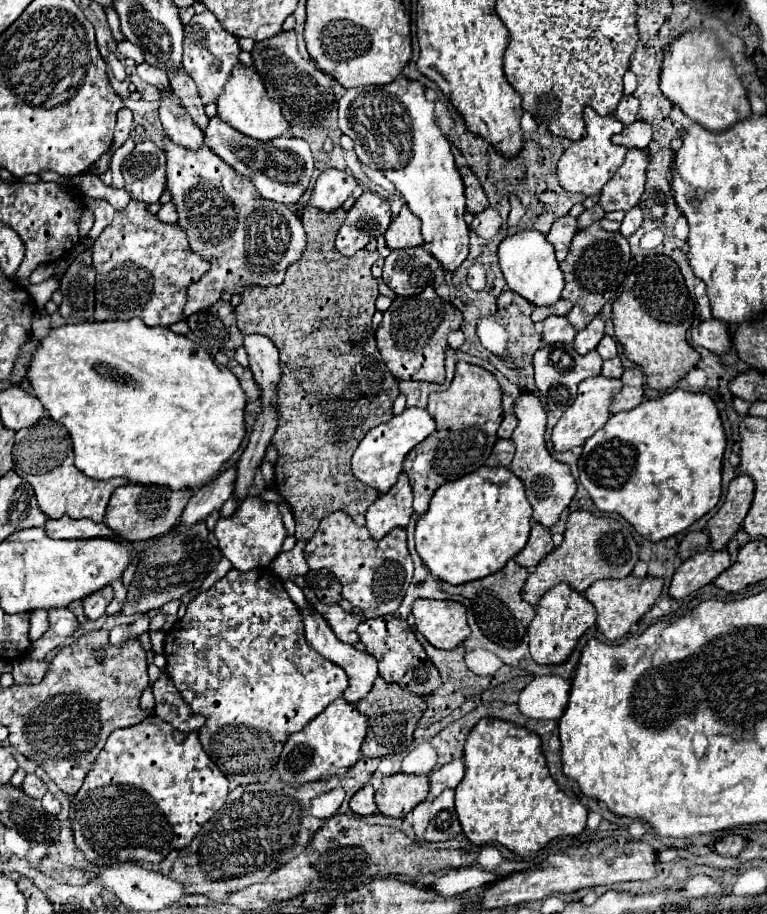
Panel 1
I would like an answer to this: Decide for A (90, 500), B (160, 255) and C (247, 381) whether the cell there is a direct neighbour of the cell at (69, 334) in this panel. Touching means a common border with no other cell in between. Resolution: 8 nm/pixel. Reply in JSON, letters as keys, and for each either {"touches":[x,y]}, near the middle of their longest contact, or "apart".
{"A":{"touches":[72,455]},"B":{"touches":[131,319]},"C":{"touches":[239,382]}}

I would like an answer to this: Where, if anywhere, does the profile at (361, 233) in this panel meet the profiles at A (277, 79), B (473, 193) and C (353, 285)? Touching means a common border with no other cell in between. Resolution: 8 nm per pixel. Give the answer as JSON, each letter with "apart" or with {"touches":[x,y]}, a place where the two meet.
{"A":"apart","B":"apart","C":{"touches":[334,240]}}

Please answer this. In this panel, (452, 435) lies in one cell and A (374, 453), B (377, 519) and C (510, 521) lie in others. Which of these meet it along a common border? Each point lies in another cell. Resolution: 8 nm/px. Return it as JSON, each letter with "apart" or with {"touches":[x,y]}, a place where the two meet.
{"A":{"touches":[423,439]},"B":{"touches":[411,488]},"C":{"touches":[448,482]}}

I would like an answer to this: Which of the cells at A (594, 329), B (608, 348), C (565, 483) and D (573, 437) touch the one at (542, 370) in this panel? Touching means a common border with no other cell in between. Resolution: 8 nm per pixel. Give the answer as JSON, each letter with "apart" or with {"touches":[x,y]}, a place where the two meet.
{"A":{"touches":[580,352]},"B":{"touches":[599,354]},"C":{"touches":[543,403]},"D":{"touches":[576,392]}}

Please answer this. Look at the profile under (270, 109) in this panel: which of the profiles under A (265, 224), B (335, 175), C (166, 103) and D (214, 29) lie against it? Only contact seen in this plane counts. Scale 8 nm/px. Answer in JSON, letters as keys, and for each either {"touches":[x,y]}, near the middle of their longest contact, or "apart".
{"A":"apart","B":"apart","C":"apart","D":{"touches":[226,82]}}

